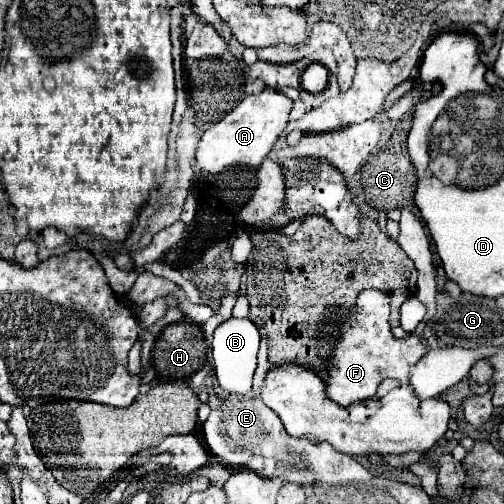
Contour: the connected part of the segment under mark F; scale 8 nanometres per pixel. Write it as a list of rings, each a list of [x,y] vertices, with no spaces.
[[[363,290],[357,296],[357,304],[353,312],[337,314],[339,322],[339,340],[331,352],[327,364],[325,390],[327,398],[337,402],[339,406],[351,406],[361,400],[369,400],[375,396],[377,386],[385,378],[397,378],[399,382],[409,382],[409,370],[423,358],[427,346],[415,334],[405,338],[395,338],[389,326],[389,298],[381,290]]]

